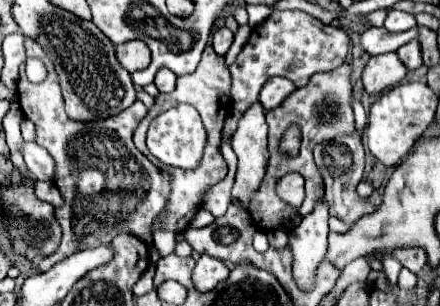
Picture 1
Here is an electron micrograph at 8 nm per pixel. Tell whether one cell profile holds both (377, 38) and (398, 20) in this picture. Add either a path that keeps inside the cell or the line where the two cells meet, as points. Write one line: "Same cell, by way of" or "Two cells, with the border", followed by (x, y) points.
Two cells, with the border (384, 26), (385, 29), (388, 29), (390, 32), (393, 33), (405, 32), (410, 31), (414, 28), (418, 28)

